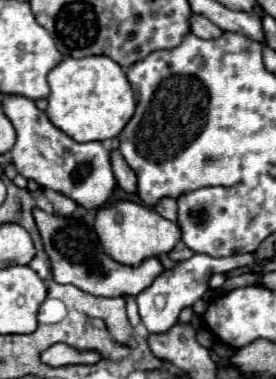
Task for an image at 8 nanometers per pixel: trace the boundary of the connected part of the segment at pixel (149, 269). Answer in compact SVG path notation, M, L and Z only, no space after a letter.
M34 208L32 214L42 236L44 250L50 258L54 280L58 284L72 284L92 296L136 296L140 290L152 284L152 278L156 278L156 274L164 272L164 266L156 258L146 258L138 266L126 266L108 258L108 254L102 252L94 230L88 226L88 220L82 216L58 216L48 214L40 208Z

